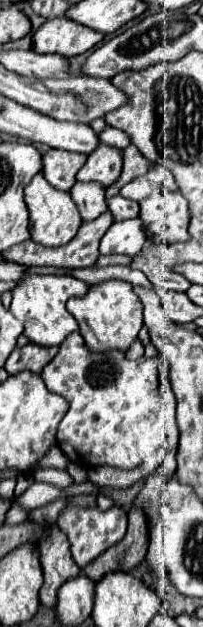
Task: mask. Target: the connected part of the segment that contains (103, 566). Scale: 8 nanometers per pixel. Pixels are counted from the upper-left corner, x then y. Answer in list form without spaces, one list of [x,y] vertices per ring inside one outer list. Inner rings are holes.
[[[130,509],[126,537],[118,545],[106,549],[106,553],[96,557],[90,565],[86,565],[84,573],[94,581],[100,581],[102,575],[110,571],[132,571],[138,563],[144,561],[146,549],[148,549],[146,515],[142,513],[142,509]]]

